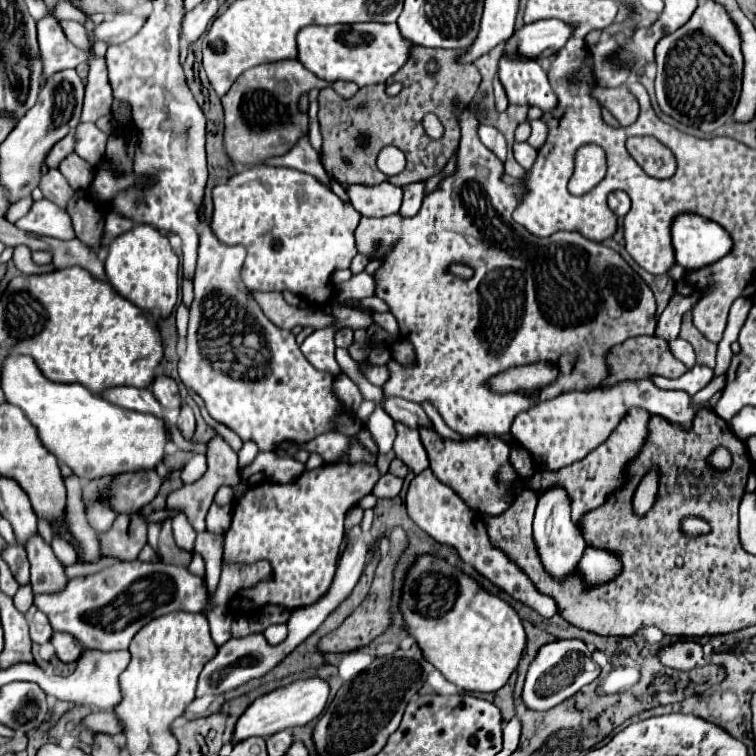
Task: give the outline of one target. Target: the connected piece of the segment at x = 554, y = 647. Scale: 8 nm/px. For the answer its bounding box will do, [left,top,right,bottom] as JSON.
[523,639,601,711]

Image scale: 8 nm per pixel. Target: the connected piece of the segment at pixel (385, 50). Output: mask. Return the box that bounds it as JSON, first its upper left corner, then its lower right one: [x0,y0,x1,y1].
[297,23,411,87]

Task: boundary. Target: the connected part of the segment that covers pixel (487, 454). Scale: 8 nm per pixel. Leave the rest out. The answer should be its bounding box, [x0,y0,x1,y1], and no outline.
[419,429,519,515]

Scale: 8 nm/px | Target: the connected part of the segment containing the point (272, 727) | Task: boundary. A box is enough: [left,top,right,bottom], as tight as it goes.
[233,677,329,743]

